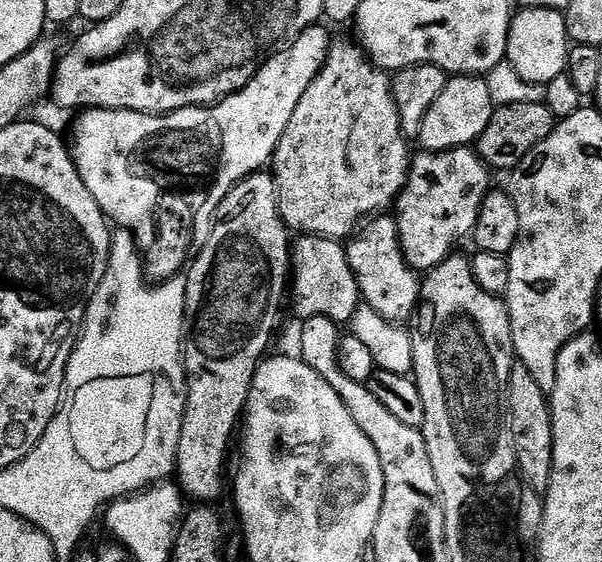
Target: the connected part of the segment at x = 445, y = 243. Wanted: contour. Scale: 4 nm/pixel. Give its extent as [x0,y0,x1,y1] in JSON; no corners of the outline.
[396,147,491,273]

